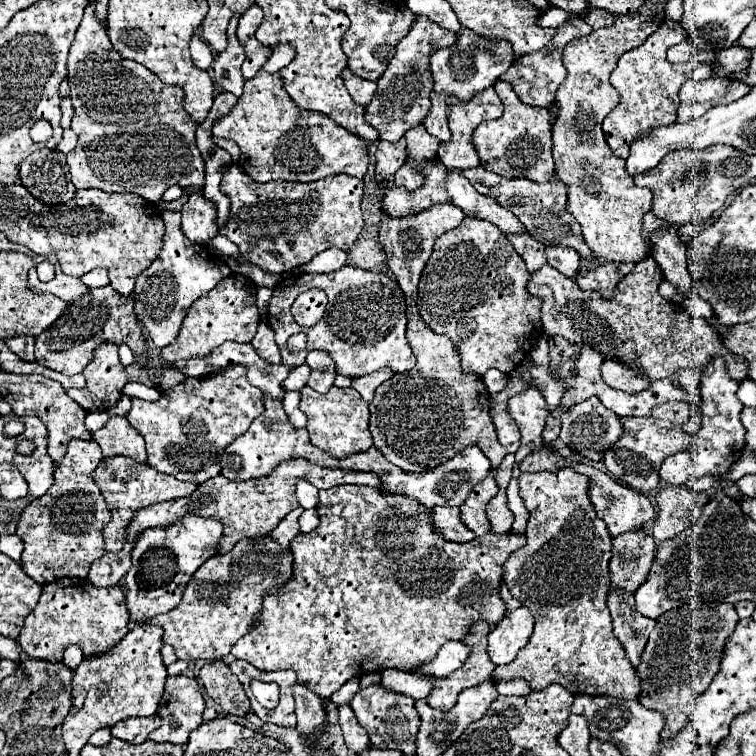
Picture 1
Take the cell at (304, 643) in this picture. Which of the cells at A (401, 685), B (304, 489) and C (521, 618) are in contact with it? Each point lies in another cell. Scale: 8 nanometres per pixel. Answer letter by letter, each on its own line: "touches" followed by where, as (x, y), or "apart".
A: touches (397, 669)
B: touches (317, 499)
C: touches (500, 620)

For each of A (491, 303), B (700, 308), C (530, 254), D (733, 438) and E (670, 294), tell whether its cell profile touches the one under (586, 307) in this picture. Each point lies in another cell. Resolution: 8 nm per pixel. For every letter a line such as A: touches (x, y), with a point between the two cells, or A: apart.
A: touches (541, 302)
B: touches (696, 318)
C: touches (538, 268)
D: touches (726, 366)
E: touches (664, 297)

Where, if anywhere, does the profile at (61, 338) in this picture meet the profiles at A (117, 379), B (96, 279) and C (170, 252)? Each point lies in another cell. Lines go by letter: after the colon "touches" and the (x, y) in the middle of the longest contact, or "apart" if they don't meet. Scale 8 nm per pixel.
A: touches (97, 349)
B: touches (99, 287)
C: touches (139, 320)

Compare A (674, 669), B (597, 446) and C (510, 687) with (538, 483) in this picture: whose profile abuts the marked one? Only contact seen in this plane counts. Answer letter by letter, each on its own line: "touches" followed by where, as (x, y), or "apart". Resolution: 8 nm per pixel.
A: touches (639, 682)
B: apart
C: touches (517, 678)

